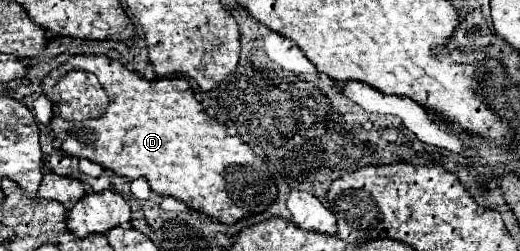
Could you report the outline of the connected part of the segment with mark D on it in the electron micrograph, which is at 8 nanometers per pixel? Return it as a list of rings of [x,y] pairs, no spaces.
[[[74,56],[68,64],[62,66],[62,72],[68,70],[108,74],[110,106],[104,116],[80,124],[66,122],[58,116],[52,118],[50,126],[54,130],[54,136],[62,140],[62,150],[66,154],[96,162],[102,168],[108,168],[118,176],[126,176],[130,180],[146,178],[156,194],[172,196],[188,204],[188,208],[204,212],[206,216],[212,216],[222,224],[236,224],[242,218],[262,214],[278,198],[276,180],[268,172],[264,160],[258,158],[254,150],[238,136],[228,136],[226,126],[218,124],[216,118],[210,118],[202,110],[186,78],[158,78],[150,82],[146,78],[140,78],[136,72],[126,70],[122,64],[108,60],[106,56]]]

